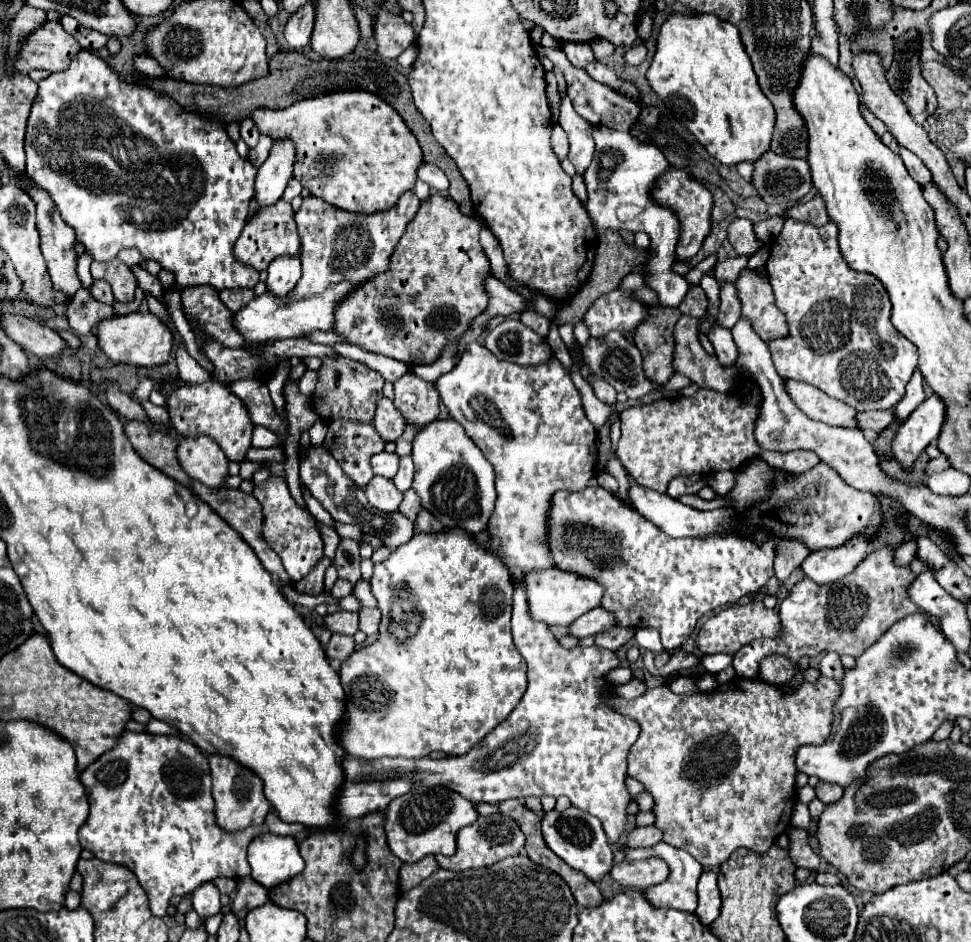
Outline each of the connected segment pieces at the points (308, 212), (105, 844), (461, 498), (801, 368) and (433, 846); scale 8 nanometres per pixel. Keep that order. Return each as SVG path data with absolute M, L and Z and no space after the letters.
M412 190L404 192L390 210L372 214L346 212L326 204L322 198L306 196L294 214L302 242L300 254L304 254L304 272L300 282L284 298L272 292L264 292L254 298L246 308L236 312L234 326L246 340L262 344L268 340L306 338L318 330L332 332L336 326L336 308L348 298L348 294L390 268L390 256L406 232L408 222L414 218L414 208L418 206L420 200Z
M124 732L114 752L106 752L90 764L80 780L88 788L90 816L80 828L80 844L104 862L116 862L130 868L140 886L146 890L150 910L154 916L166 916L168 900L172 896L184 896L194 892L200 884L214 878L244 878L250 876L250 864L246 860L246 848L260 832L272 832L280 836L294 836L308 830L304 824L288 824L272 810L262 826L248 826L238 832L228 832L218 826L214 816L212 782L208 770L208 758L192 742L176 736L154 736L150 732Z
M434 420L426 424L412 440L412 458L416 466L412 488L444 528L464 528L470 534L484 532L494 512L494 470L480 448L468 438L464 428L452 420Z
M786 220L780 236L774 240L770 258L766 262L768 280L774 288L776 306L788 318L790 332L780 340L770 340L768 350L772 354L776 372L784 380L798 380L816 386L828 396L846 402L858 412L864 410L890 410L904 396L904 388L914 374L918 362L916 346L890 324L890 300L884 286L868 274L852 272L838 250L838 228L830 222L820 228L812 224L800 224Z
M424 788L424 792L410 792L408 796L396 798L388 810L386 810L386 838L392 854L400 858L406 864L420 862L428 854L444 854L454 856L456 852L456 832L468 824L472 824L478 818L474 804L470 800L464 800L462 796L456 796L454 792L446 792L446 788Z

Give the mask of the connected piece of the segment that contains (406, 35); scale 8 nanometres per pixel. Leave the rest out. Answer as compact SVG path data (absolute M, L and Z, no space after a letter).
M386 10L378 12L378 18L374 22L374 36L378 54L388 60L396 60L416 40L412 24L404 22L402 16L394 16Z

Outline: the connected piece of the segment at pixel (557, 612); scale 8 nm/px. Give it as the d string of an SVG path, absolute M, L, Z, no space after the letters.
M542 568L542 570L528 570L522 576L526 598L528 598L528 612L530 618L536 622L544 622L546 626L568 626L578 616L590 612L600 604L602 588L594 580L584 580L584 576L576 576L572 572L562 572L558 568Z

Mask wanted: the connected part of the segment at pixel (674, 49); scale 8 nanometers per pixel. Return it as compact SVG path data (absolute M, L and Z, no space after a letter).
M672 12L660 26L656 54L646 72L646 80L666 110L696 136L696 140L708 150L710 156L722 164L736 166L744 160L754 162L768 150L774 130L774 108L756 82L752 62L740 44L740 34L726 20L720 20L712 14Z

